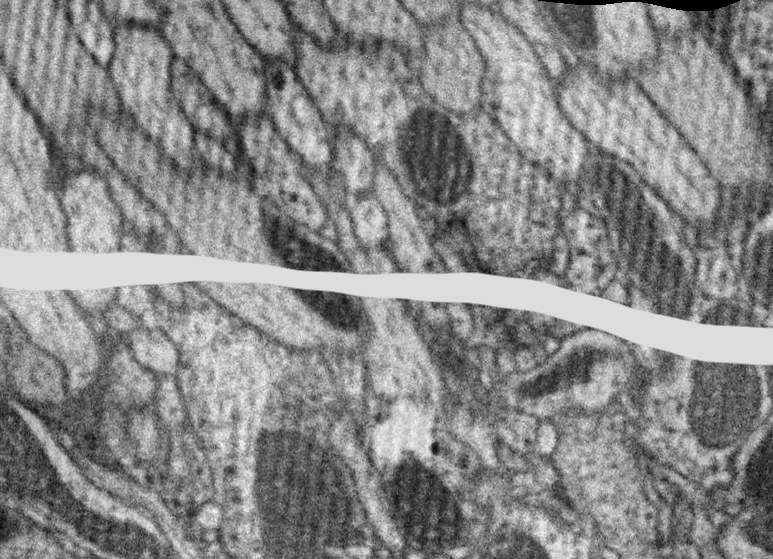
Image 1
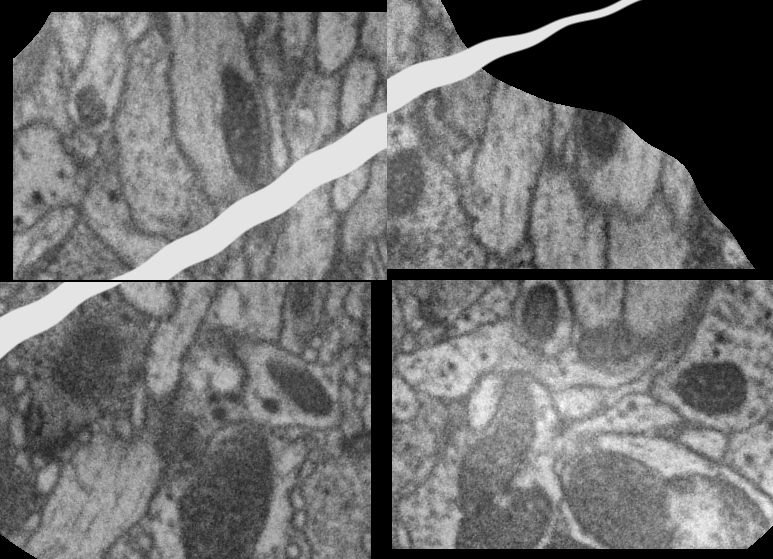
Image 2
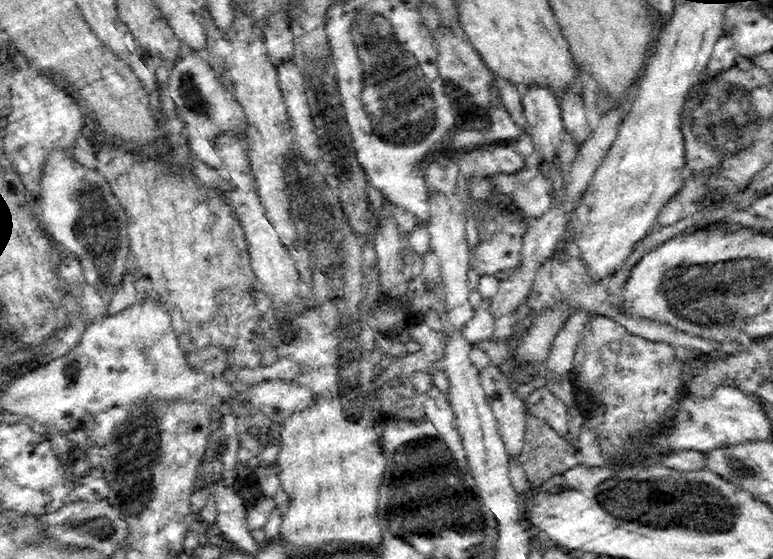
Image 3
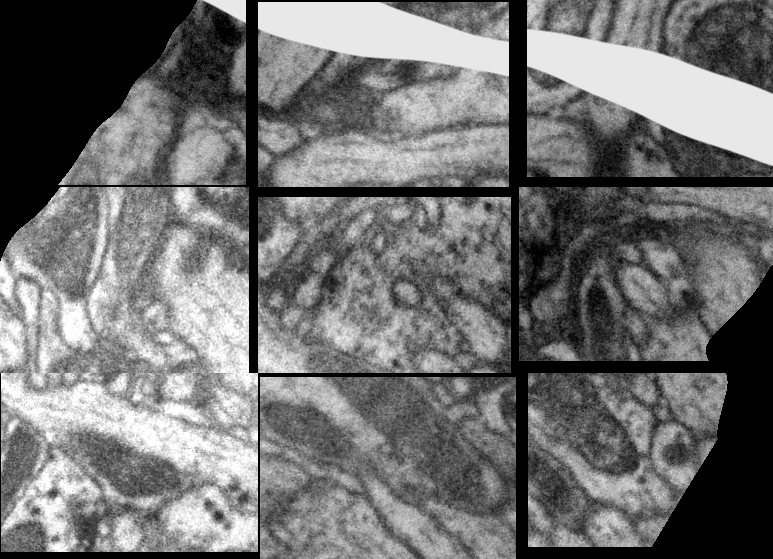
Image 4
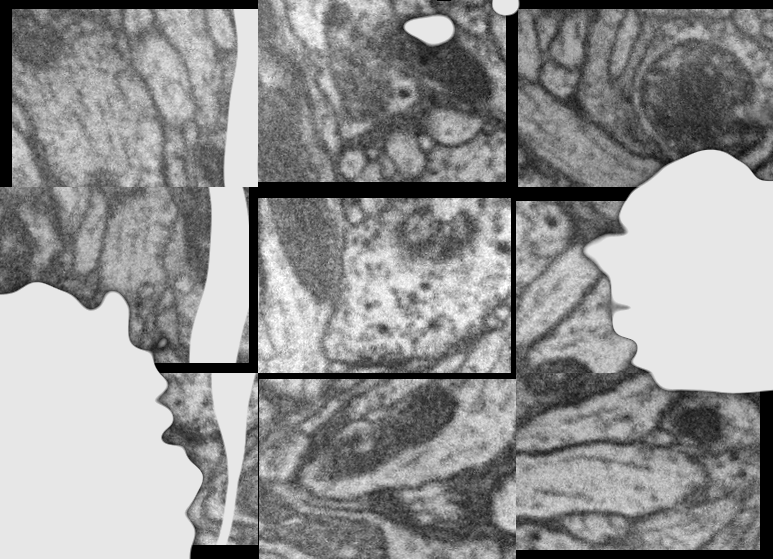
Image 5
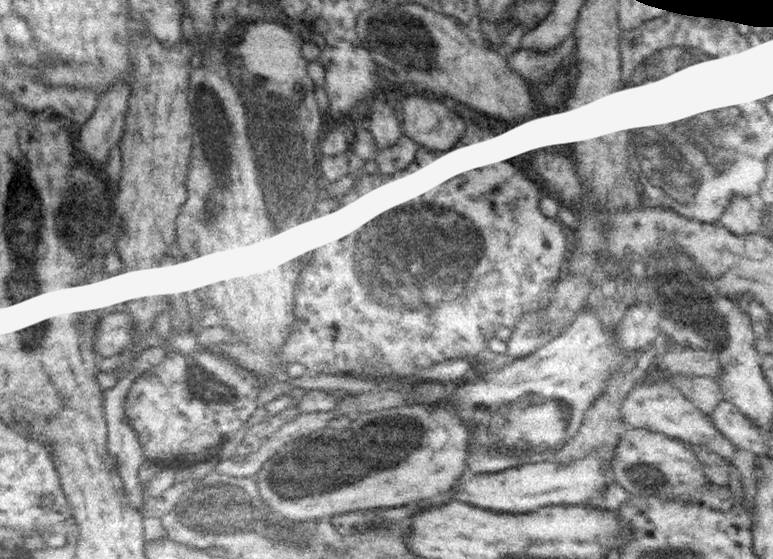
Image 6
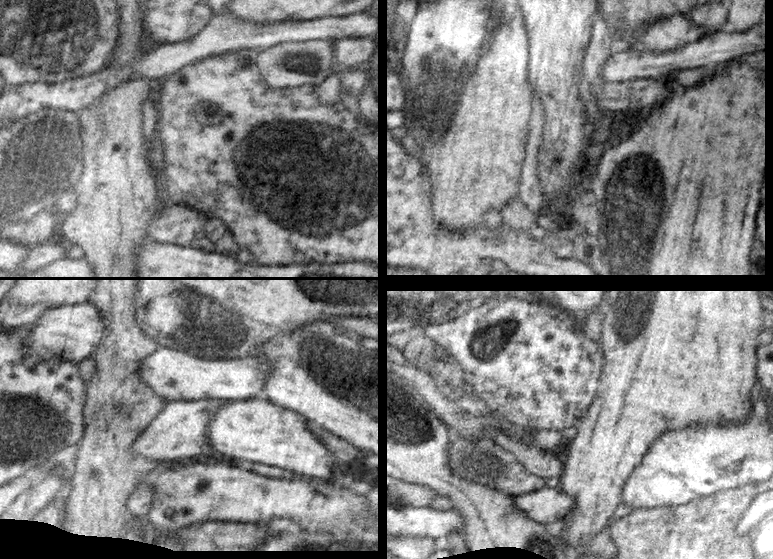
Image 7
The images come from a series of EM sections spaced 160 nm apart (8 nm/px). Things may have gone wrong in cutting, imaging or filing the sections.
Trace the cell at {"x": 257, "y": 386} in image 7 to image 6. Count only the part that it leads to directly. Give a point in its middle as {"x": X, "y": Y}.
{"x": 535, "y": 486}

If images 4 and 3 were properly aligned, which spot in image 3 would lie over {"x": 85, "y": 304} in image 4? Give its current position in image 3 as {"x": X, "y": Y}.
{"x": 262, "y": 557}

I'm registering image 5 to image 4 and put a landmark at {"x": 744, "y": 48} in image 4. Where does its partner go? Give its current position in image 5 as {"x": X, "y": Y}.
{"x": 713, "y": 103}

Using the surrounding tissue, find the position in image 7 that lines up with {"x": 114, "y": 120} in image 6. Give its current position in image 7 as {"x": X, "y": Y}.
{"x": 606, "y": 107}

